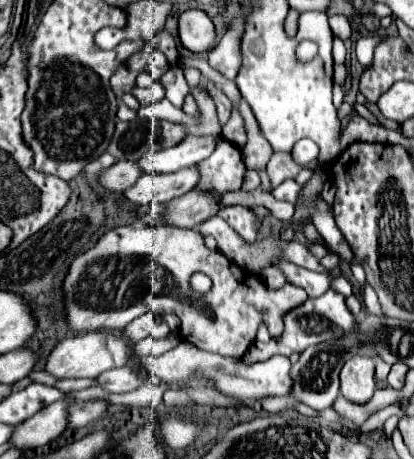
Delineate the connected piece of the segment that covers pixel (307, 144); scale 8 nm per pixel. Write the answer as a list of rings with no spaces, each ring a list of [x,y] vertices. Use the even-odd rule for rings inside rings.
[[[303,138],[296,142],[296,146],[292,148],[292,158],[298,162],[298,164],[308,164],[308,162],[314,162],[318,159],[319,148],[315,142]]]

